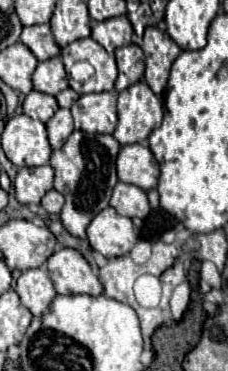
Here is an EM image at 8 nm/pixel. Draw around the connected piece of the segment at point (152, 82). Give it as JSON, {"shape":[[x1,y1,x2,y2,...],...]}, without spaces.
{"shape":[[157,26,147,28,143,36,143,52,145,52,145,82,149,88,161,96,165,92,169,70,179,56,181,48,169,38,167,32,159,30]]}

